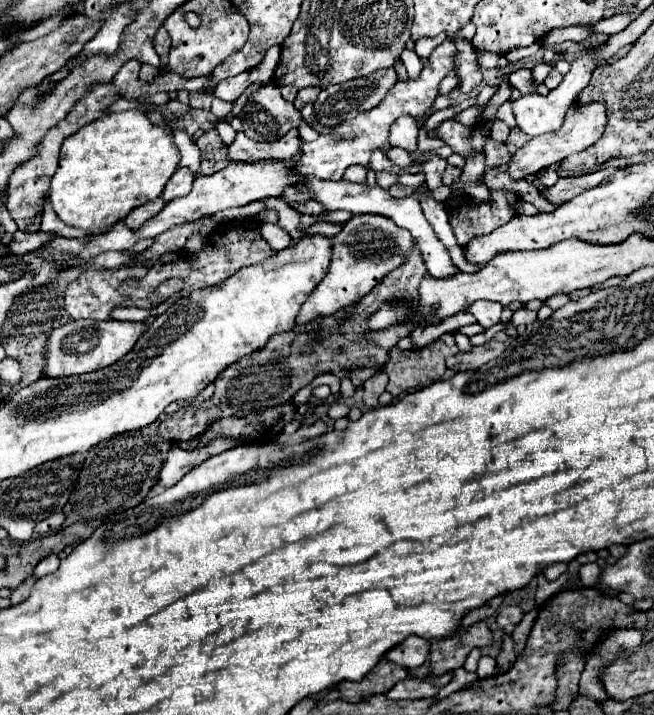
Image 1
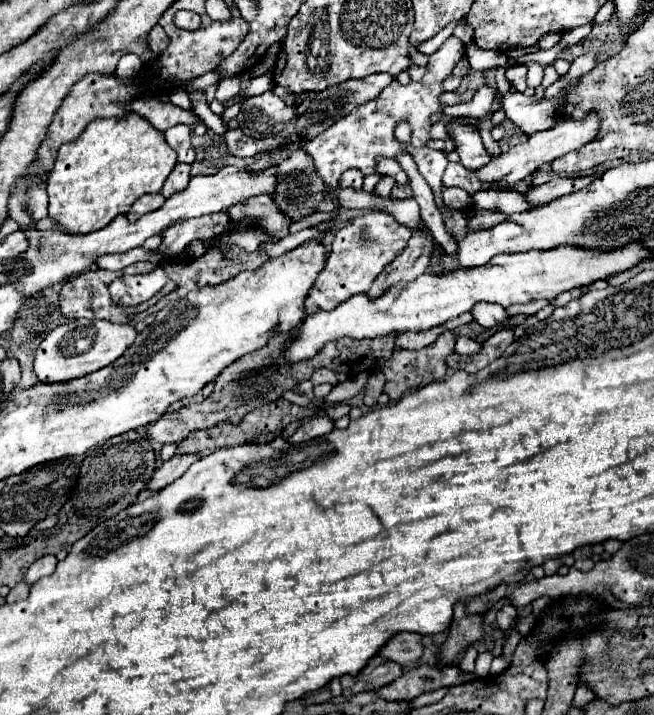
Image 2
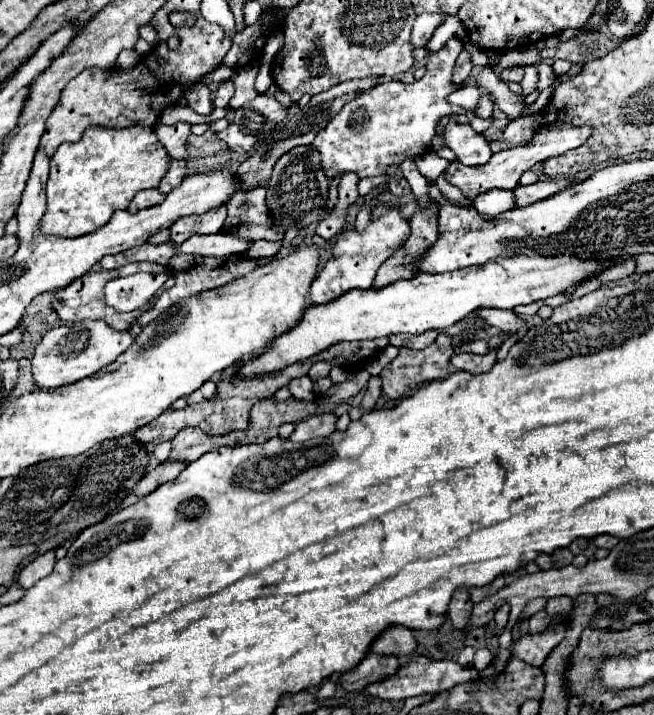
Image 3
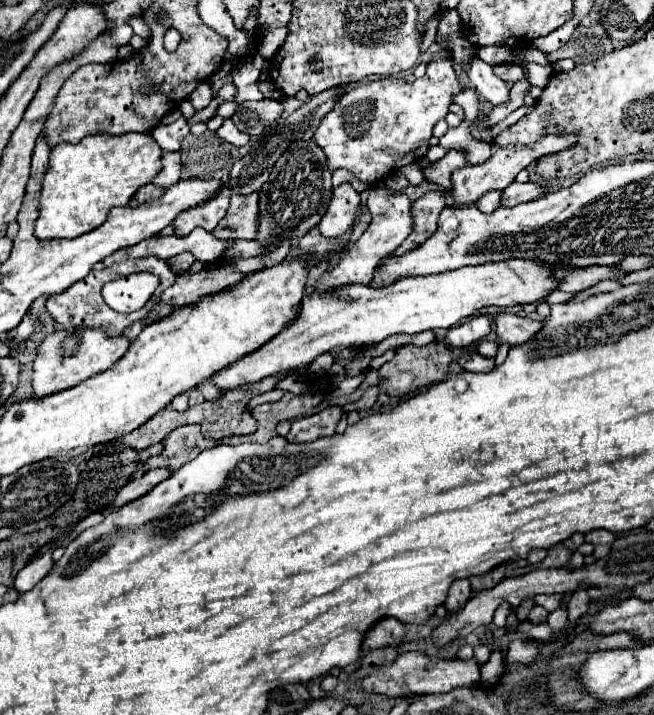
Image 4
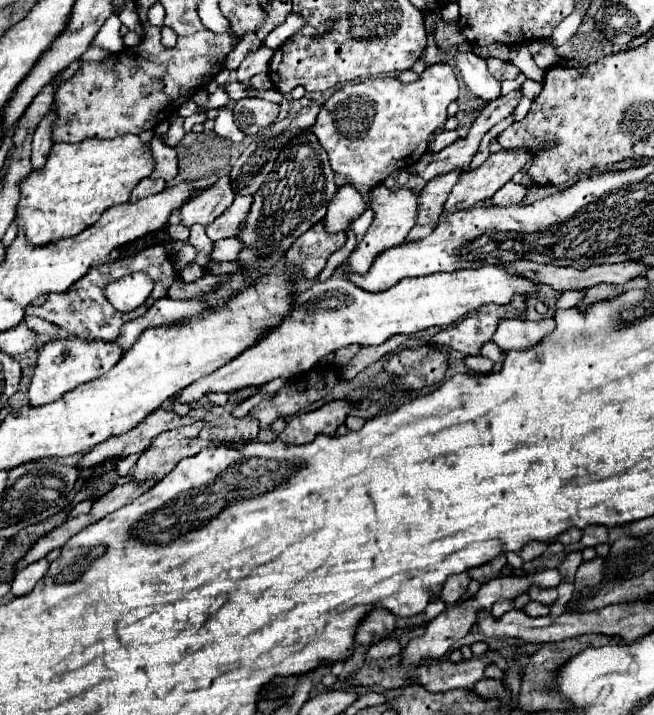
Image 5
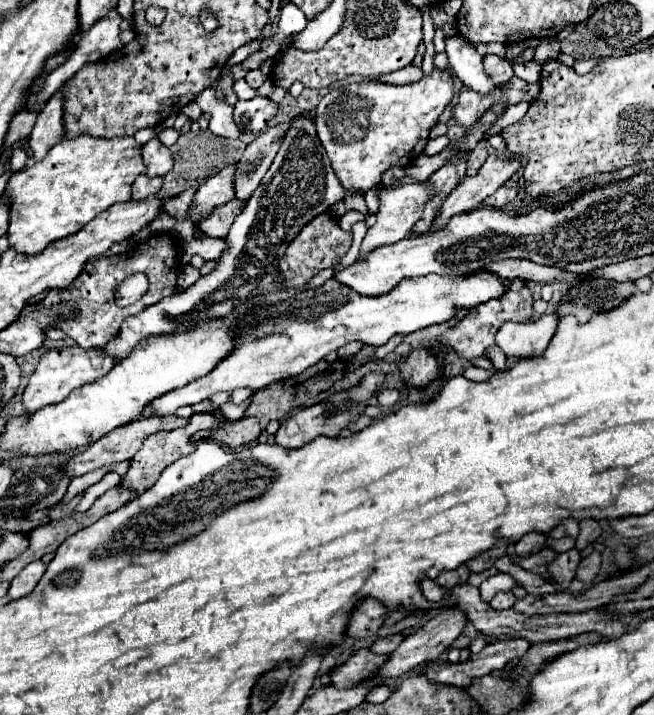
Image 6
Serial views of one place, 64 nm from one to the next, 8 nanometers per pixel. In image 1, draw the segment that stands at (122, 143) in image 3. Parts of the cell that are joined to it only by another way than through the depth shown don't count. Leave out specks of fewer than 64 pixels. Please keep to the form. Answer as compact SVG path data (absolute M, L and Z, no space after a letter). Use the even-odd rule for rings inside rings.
M128 110L128 112L118 112L118 114L112 112L80 128L76 136L64 140L58 170L52 176L52 184L48 192L50 204L56 216L64 224L80 228L90 234L92 230L100 230L100 228L108 228L116 224L118 220L126 218L132 208L158 198L164 184L176 172L178 162L180 162L180 152L174 146L172 132L168 128L154 126L146 118L146 114L140 110Z

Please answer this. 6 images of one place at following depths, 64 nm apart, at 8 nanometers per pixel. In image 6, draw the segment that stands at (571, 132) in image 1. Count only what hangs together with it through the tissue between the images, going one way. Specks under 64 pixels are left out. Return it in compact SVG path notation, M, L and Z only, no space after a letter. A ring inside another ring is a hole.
M490 154L476 176L472 176L472 178L466 176L448 194L448 198L444 200L444 208L432 222L432 228L428 232L424 232L422 236L442 230L452 216L478 208L482 204L482 200L486 196L490 196L492 192L496 192L514 172L518 172L518 168L520 168L520 164L514 158L502 158L498 154Z

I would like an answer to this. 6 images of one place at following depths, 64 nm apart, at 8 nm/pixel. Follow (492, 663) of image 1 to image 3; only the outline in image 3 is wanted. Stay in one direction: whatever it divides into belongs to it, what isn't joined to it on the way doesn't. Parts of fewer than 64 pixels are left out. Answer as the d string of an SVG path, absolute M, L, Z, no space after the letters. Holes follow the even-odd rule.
M488 648L476 650L476 656L474 656L474 668L476 670L484 670L490 662L492 662L492 652Z

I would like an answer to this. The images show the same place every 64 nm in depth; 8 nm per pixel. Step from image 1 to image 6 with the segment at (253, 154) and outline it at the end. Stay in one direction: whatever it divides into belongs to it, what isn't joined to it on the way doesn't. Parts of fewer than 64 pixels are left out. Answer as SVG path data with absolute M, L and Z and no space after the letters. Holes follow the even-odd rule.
M206 88L198 100L200 106L204 108L204 112L210 114L210 130L214 134L220 134L226 138L236 138L240 134L240 130L234 124L232 106L226 102L220 102L218 98L210 98L214 92L216 92L214 88Z

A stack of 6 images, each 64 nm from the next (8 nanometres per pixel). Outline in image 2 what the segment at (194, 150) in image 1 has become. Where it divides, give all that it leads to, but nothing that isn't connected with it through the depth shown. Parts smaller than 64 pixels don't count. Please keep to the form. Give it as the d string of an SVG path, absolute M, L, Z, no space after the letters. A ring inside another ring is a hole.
M178 124L174 128L168 128L164 130L164 138L168 146L176 150L178 162L188 162L188 164L194 162L194 148L190 144L190 126Z

